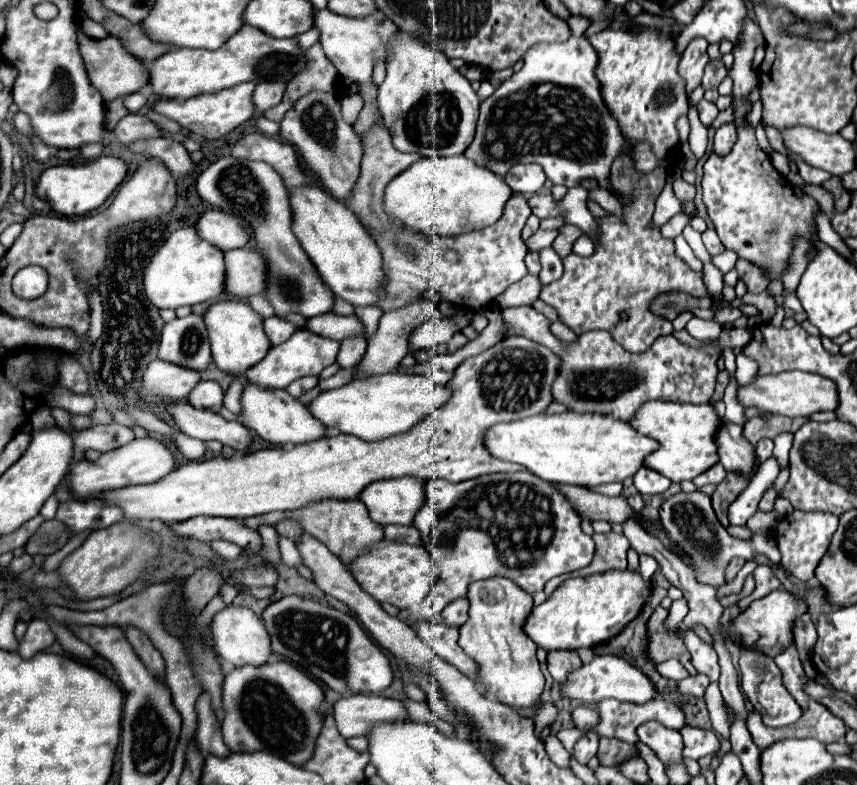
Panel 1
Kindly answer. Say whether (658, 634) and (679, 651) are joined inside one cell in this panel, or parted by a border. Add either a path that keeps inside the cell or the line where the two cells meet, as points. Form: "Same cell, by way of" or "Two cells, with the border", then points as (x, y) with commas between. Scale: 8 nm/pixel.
Same cell, by way of (669, 642)

